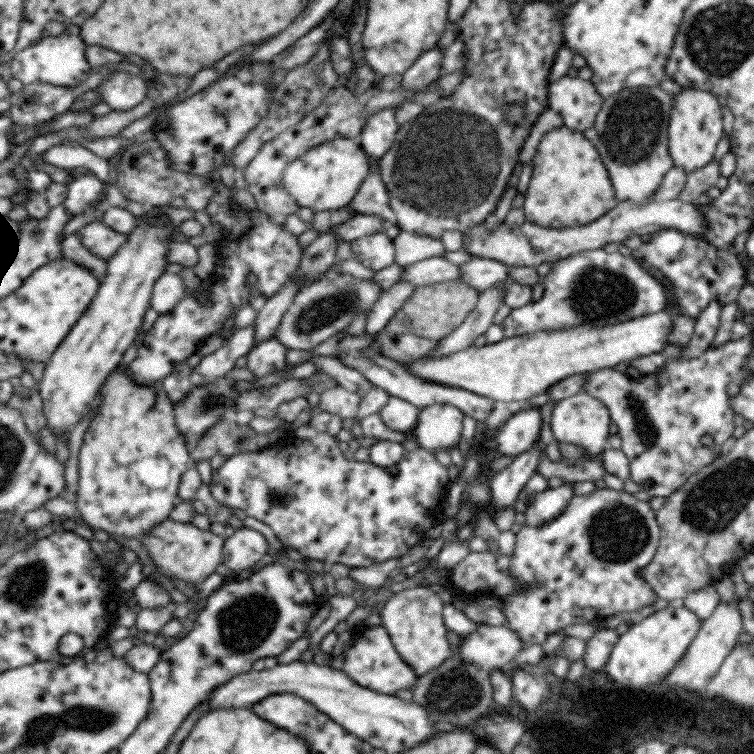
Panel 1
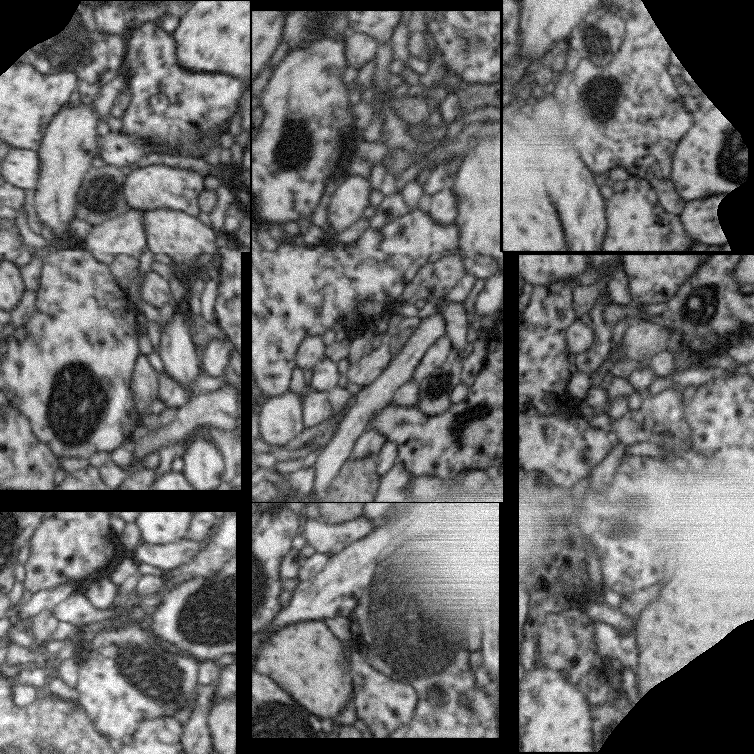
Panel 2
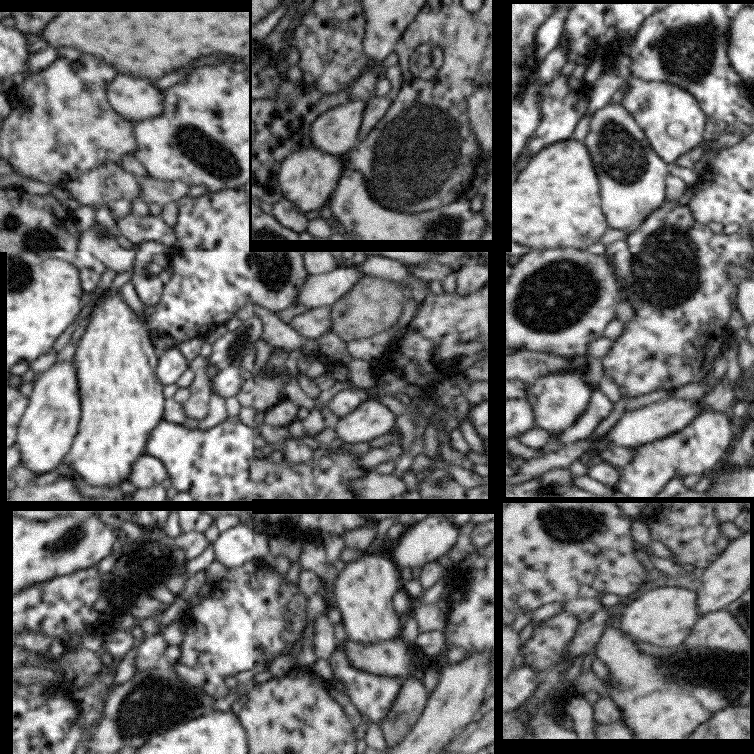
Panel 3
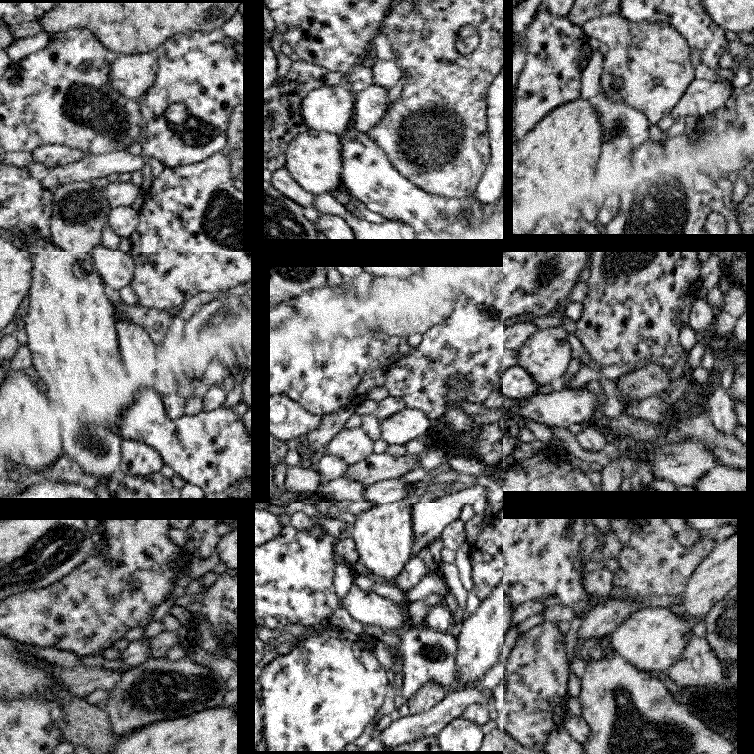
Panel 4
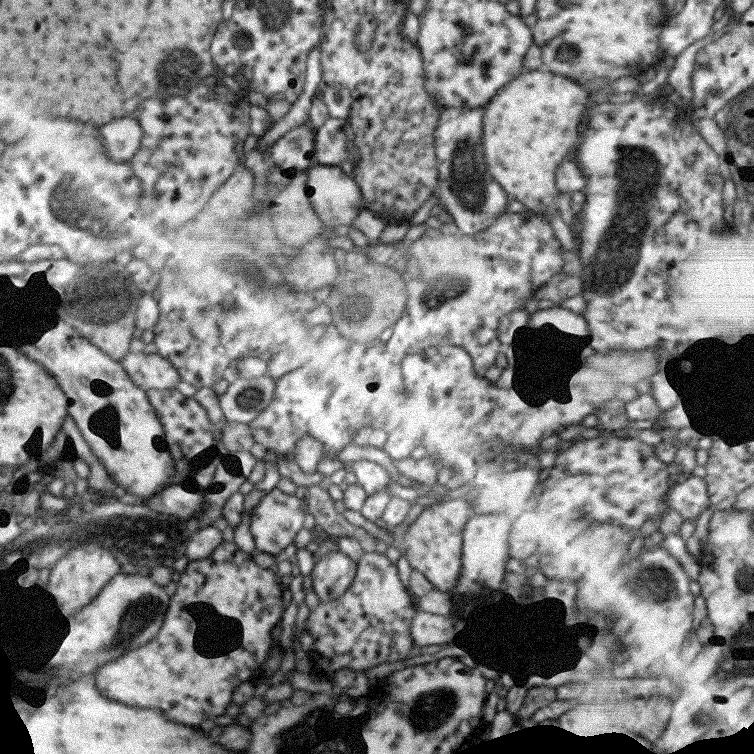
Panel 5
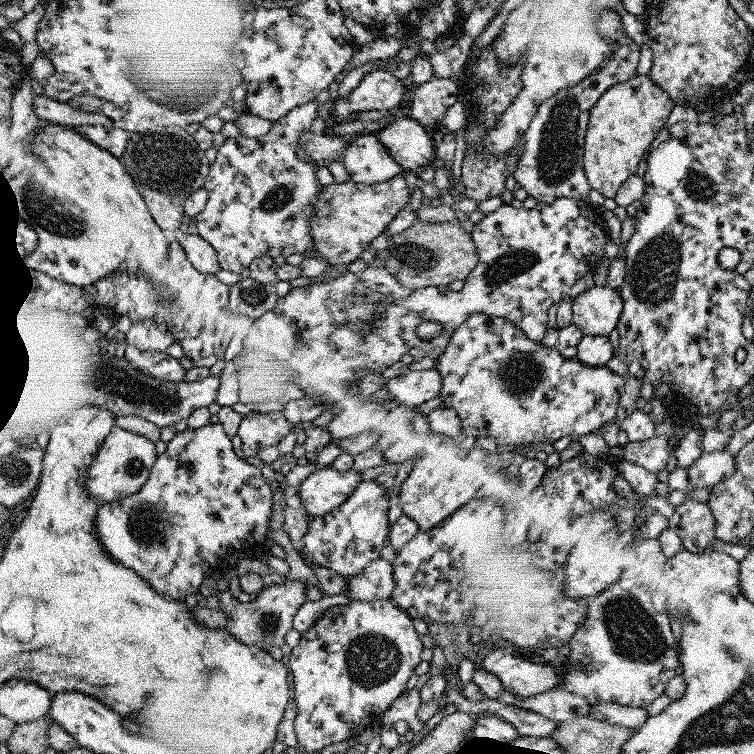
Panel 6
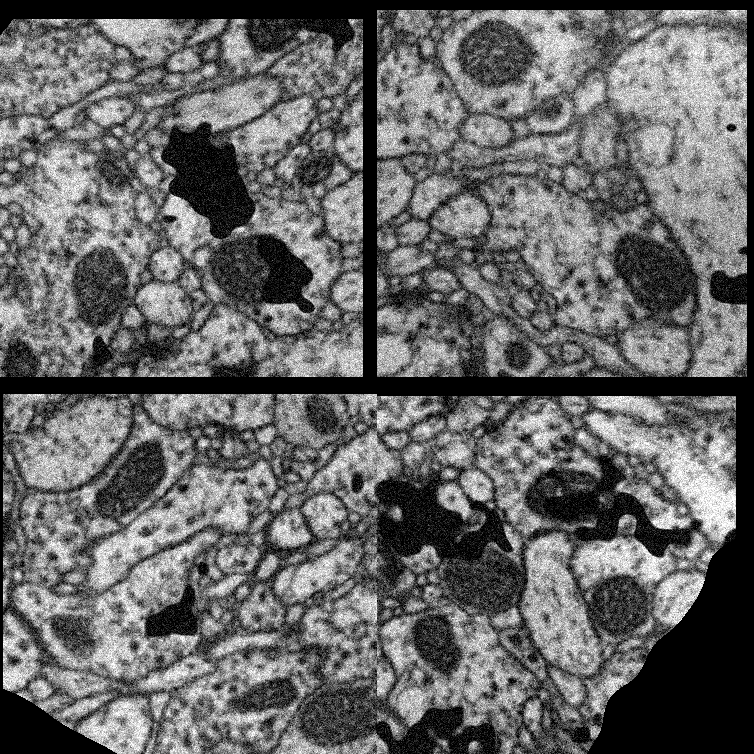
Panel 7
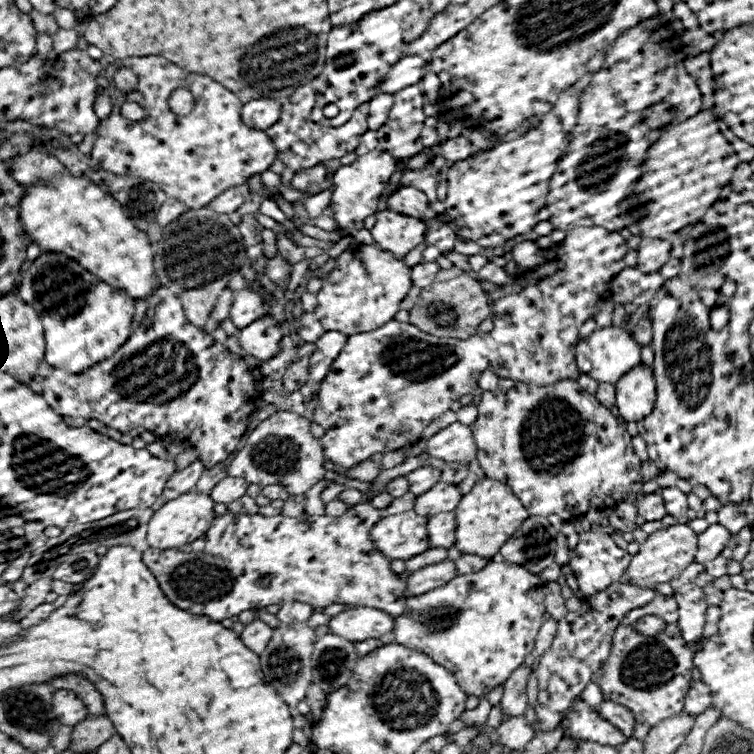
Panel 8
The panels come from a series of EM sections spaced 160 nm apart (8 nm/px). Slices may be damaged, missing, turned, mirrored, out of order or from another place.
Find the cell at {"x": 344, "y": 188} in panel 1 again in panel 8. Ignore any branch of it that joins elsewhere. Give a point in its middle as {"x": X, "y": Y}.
{"x": 398, "y": 234}

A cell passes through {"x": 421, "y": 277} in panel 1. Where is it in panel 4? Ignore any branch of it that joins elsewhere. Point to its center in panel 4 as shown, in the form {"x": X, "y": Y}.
{"x": 325, "y": 305}

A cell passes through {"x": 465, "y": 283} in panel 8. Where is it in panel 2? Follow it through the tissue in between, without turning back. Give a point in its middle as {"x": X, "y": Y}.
{"x": 350, "y": 494}

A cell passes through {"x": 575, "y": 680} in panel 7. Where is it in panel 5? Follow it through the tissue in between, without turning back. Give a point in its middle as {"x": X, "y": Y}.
{"x": 58, "y": 273}

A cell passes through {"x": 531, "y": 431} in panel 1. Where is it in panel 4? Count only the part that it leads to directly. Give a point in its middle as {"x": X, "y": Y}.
{"x": 514, "y": 383}

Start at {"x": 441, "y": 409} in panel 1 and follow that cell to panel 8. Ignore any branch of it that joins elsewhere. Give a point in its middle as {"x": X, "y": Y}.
{"x": 455, "y": 444}

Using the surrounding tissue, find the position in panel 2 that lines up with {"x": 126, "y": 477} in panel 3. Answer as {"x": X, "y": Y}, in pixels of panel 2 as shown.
{"x": 471, "y": 176}

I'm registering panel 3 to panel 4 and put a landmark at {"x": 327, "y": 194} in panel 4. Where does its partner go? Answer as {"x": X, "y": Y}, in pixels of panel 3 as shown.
{"x": 316, "y": 220}

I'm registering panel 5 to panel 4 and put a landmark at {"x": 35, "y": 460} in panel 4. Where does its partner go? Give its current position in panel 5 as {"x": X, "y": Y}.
{"x": 91, "y": 571}

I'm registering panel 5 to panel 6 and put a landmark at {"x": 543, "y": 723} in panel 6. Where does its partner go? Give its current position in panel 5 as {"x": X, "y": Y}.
{"x": 621, "y": 707}

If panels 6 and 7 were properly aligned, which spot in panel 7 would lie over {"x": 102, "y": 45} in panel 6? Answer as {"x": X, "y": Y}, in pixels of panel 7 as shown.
{"x": 485, "y": 703}

